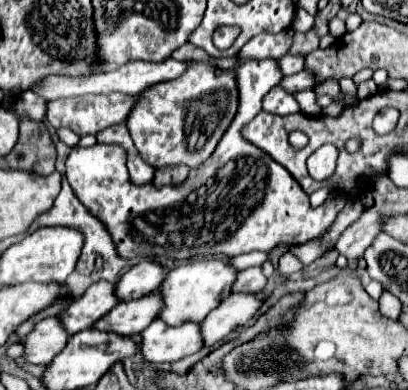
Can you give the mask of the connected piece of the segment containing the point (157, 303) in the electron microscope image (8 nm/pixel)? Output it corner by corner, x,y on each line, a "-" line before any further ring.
155,290
139,300
121,302
119,306
115,306
115,310
105,314
101,322
95,324
95,328
125,336
141,334
159,316
159,310
163,310
163,294

